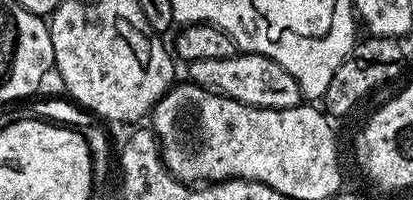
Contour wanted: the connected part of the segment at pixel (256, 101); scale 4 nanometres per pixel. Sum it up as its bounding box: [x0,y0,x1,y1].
[187,52,303,110]

